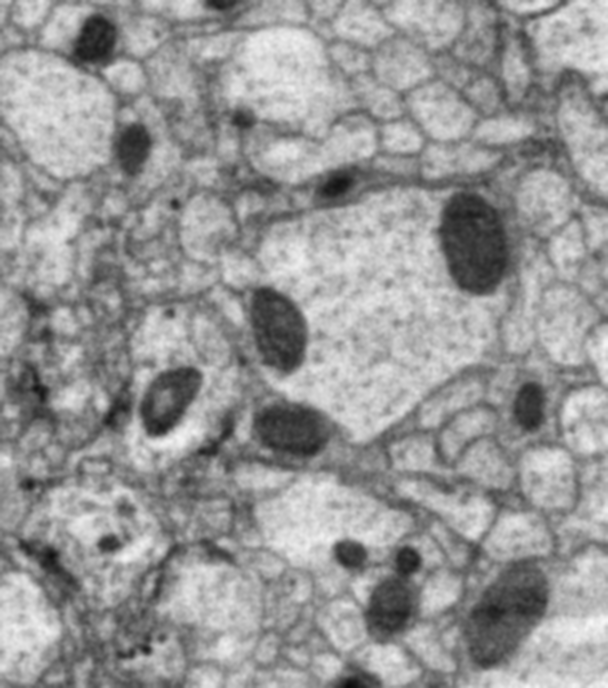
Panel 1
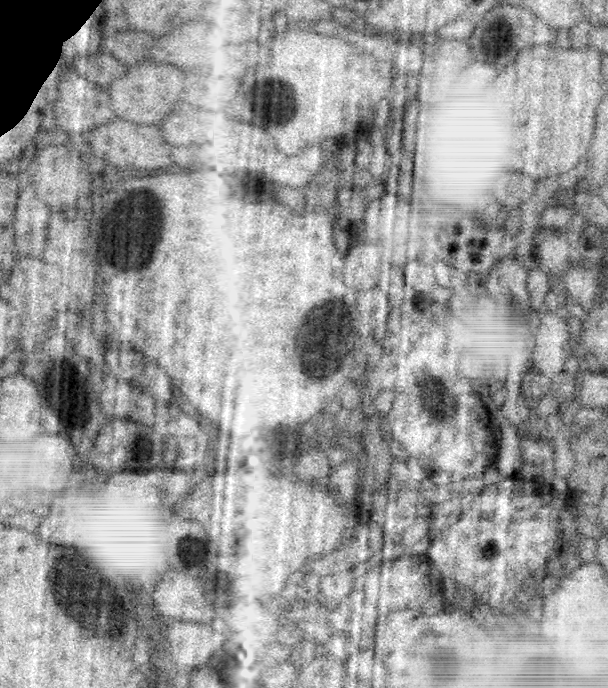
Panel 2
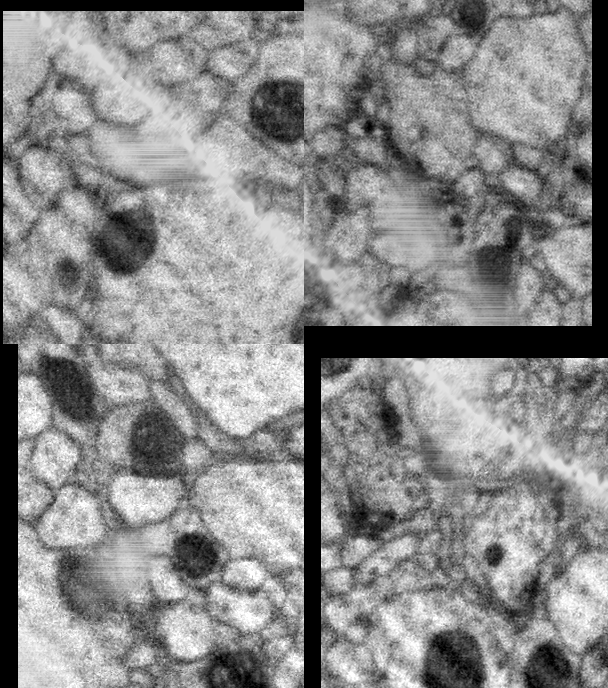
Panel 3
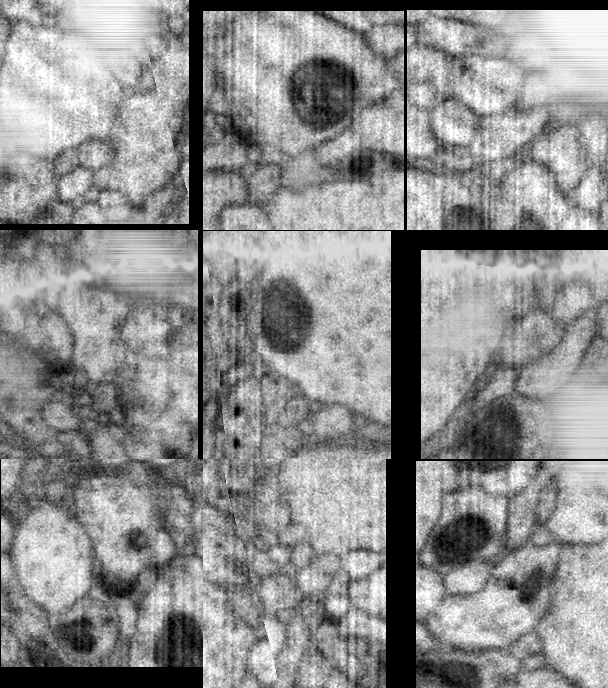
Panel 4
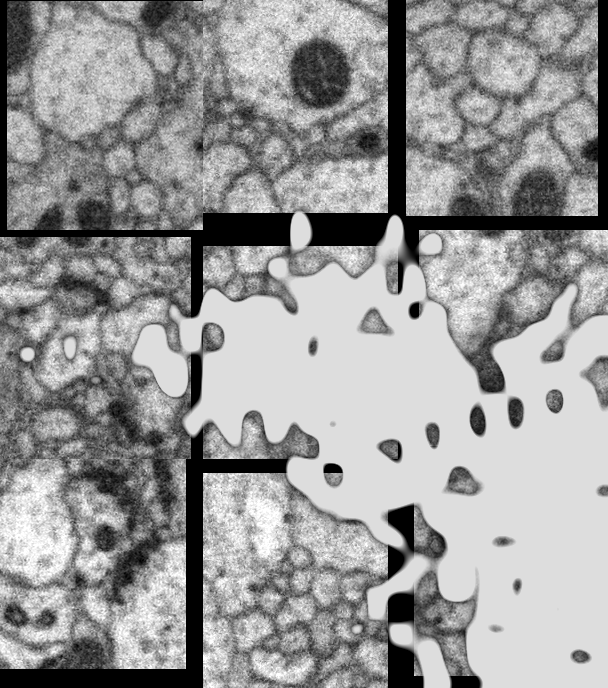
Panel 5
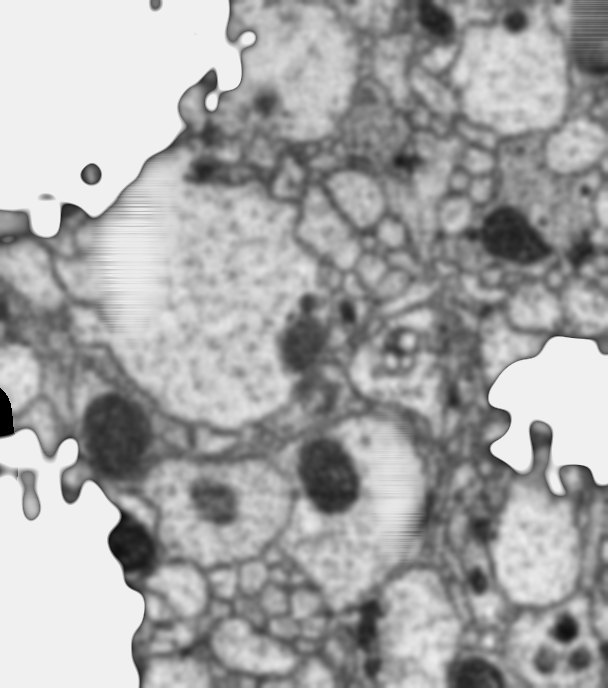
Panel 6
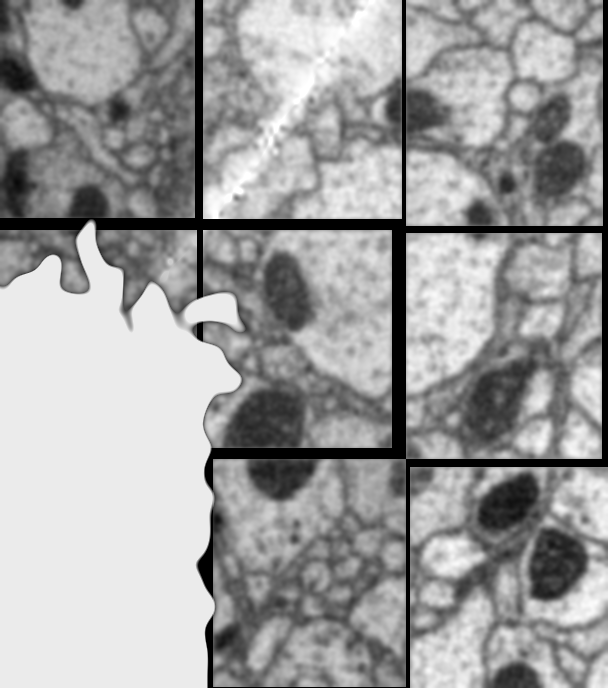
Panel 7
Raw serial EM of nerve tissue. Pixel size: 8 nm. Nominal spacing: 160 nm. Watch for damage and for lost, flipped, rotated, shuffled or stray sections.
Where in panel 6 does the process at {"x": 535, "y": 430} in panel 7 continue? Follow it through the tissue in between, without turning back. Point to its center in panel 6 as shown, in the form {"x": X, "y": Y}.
{"x": 76, "y": 475}

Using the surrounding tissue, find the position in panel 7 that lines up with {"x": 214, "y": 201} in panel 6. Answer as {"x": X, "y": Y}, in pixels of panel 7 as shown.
{"x": 387, "y": 169}

